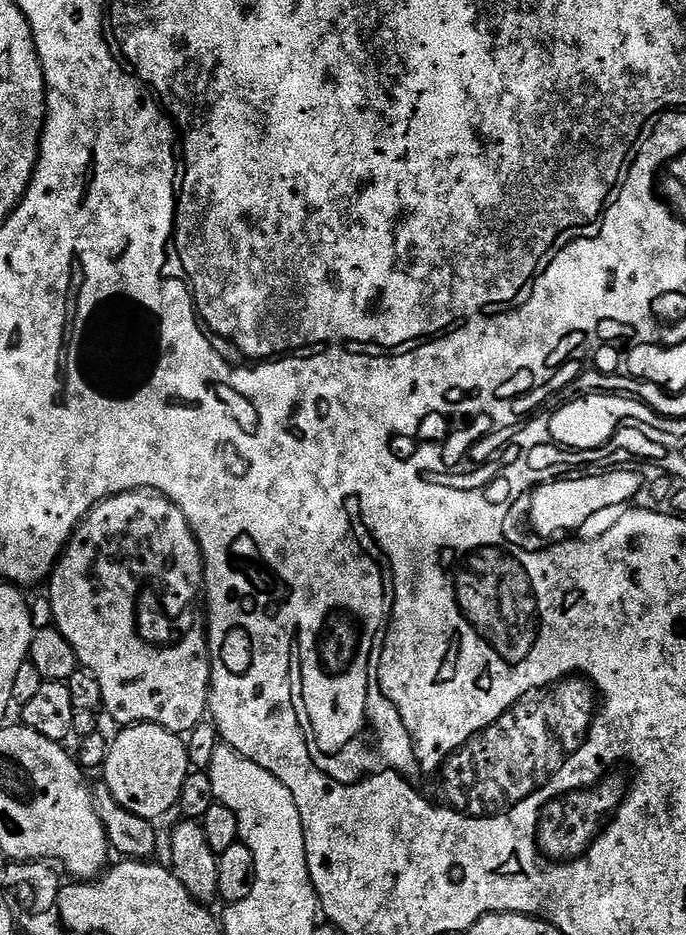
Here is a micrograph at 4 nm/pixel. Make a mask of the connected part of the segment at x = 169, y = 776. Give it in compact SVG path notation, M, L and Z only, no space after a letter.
M154 723L131 724L119 729L118 731L120 732L117 734L116 738L114 736L109 743L107 758L104 759L102 765L102 773L104 772L104 780L106 782L106 784L104 784L105 789L111 793L113 798L119 802L120 807L124 808L126 811L138 814L140 817L144 817L153 822L157 821L158 817L164 815L172 808L173 810L175 809L175 806L179 803L180 795L184 791L184 785L189 781L190 776L188 776L188 770L190 768L190 756L183 742L185 739L181 735L168 731L164 727L160 727Z

